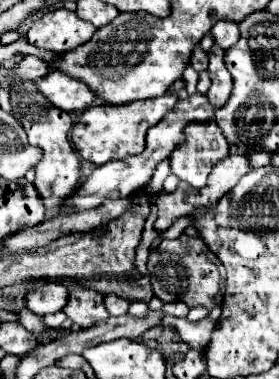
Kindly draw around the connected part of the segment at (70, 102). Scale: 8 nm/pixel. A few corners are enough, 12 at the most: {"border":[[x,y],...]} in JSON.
{"border":[[60,71],[36,81],[62,111],[84,111],[96,95]]}

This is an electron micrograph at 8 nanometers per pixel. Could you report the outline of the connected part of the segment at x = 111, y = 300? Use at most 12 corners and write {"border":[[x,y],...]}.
{"border":[[106,295],[104,305],[110,315],[124,315],[130,301]]}

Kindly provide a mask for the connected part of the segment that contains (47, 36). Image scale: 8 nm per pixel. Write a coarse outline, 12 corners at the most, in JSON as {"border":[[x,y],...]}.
{"border":[[68,9],[32,23],[28,43],[66,53],[90,41],[94,25]]}

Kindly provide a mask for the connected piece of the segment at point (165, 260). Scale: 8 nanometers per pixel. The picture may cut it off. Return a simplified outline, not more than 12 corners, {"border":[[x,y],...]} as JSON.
{"border":[[200,237],[150,253],[154,295],[220,305],[222,265]]}

